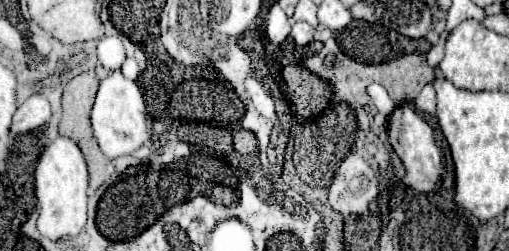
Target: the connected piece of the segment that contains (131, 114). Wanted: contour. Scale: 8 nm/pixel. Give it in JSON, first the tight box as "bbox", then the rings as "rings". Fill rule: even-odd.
{"bbox":[92,70,152,158],"rings":[[[120,70],[110,72],[110,76],[106,76],[100,82],[96,102],[92,108],[92,128],[94,128],[94,136],[96,136],[102,152],[108,158],[132,154],[144,142],[148,142],[152,136],[152,122],[148,118],[146,100],[142,96],[138,84],[134,80],[128,80]]]}

